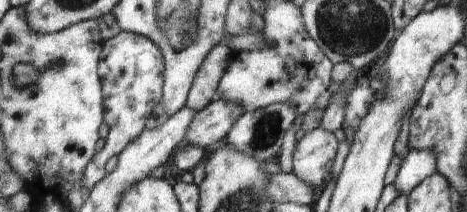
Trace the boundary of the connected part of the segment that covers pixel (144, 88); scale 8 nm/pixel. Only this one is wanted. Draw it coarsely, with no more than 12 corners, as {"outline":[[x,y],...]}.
{"outline":[[151,39],[104,44],[106,145],[84,173],[92,191],[140,137],[163,97],[166,62]]}

